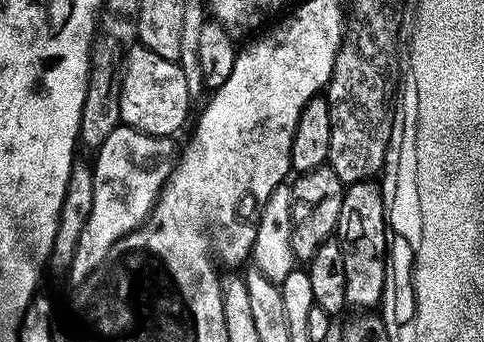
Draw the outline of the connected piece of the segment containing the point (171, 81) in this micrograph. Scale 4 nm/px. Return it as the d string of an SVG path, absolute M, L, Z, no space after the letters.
M141 46L131 48L126 55L124 71L120 76L118 101L123 125L149 136L177 137L177 132L190 120L192 97L181 63L160 58L160 54Z

